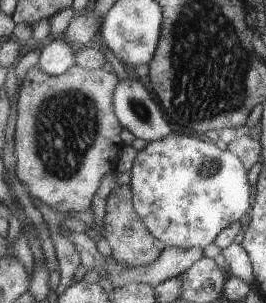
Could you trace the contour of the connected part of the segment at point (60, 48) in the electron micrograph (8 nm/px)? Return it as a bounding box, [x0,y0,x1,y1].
[36,40,76,76]

